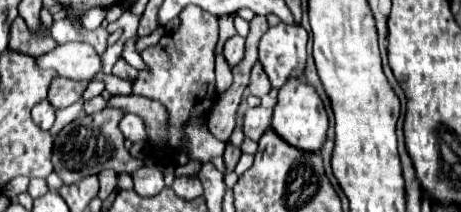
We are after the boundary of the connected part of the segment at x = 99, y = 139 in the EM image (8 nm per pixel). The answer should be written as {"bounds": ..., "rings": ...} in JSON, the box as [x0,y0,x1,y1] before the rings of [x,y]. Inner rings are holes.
{"bounds":[52,107,144,183],"rings":[[[106,107],[104,111],[96,115],[86,115],[82,119],[76,119],[68,123],[54,139],[54,155],[52,163],[56,173],[62,177],[64,183],[74,183],[78,179],[84,179],[88,175],[98,175],[102,169],[114,169],[116,173],[132,173],[140,169],[144,163],[142,159],[134,159],[128,149],[124,147],[124,135],[118,127],[120,119],[124,117],[122,109]]]}

